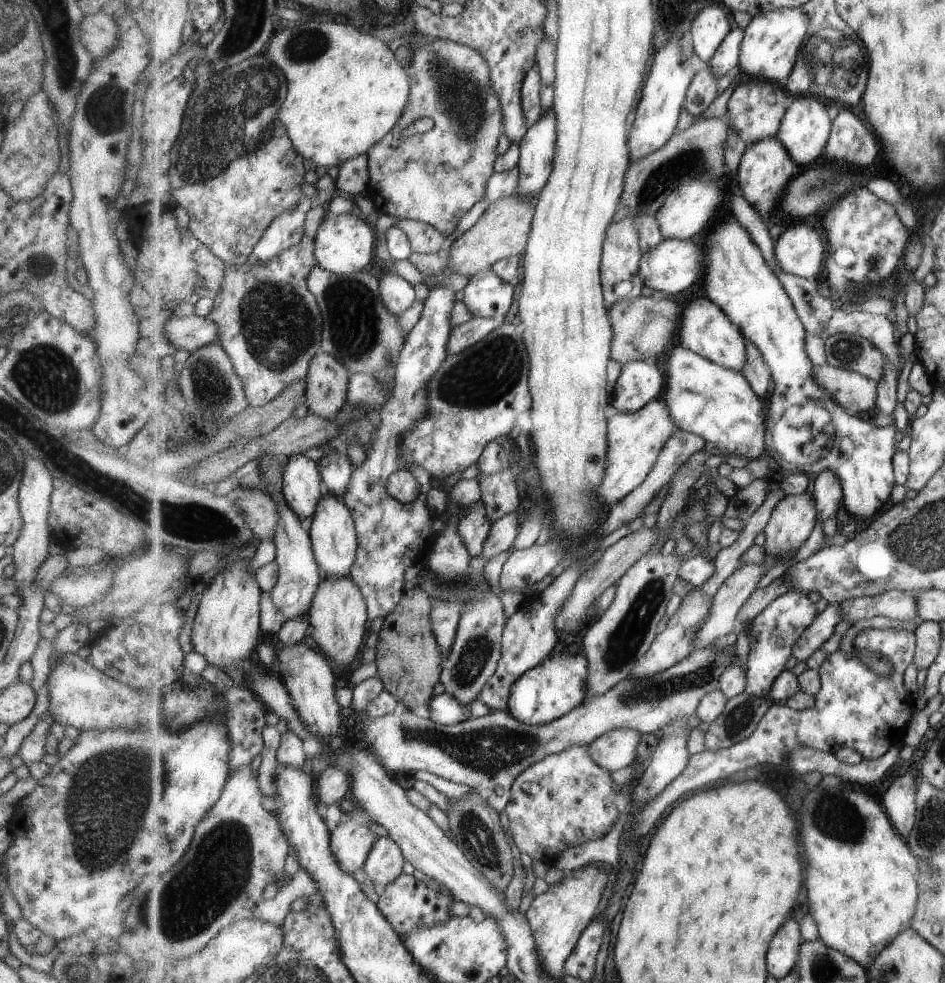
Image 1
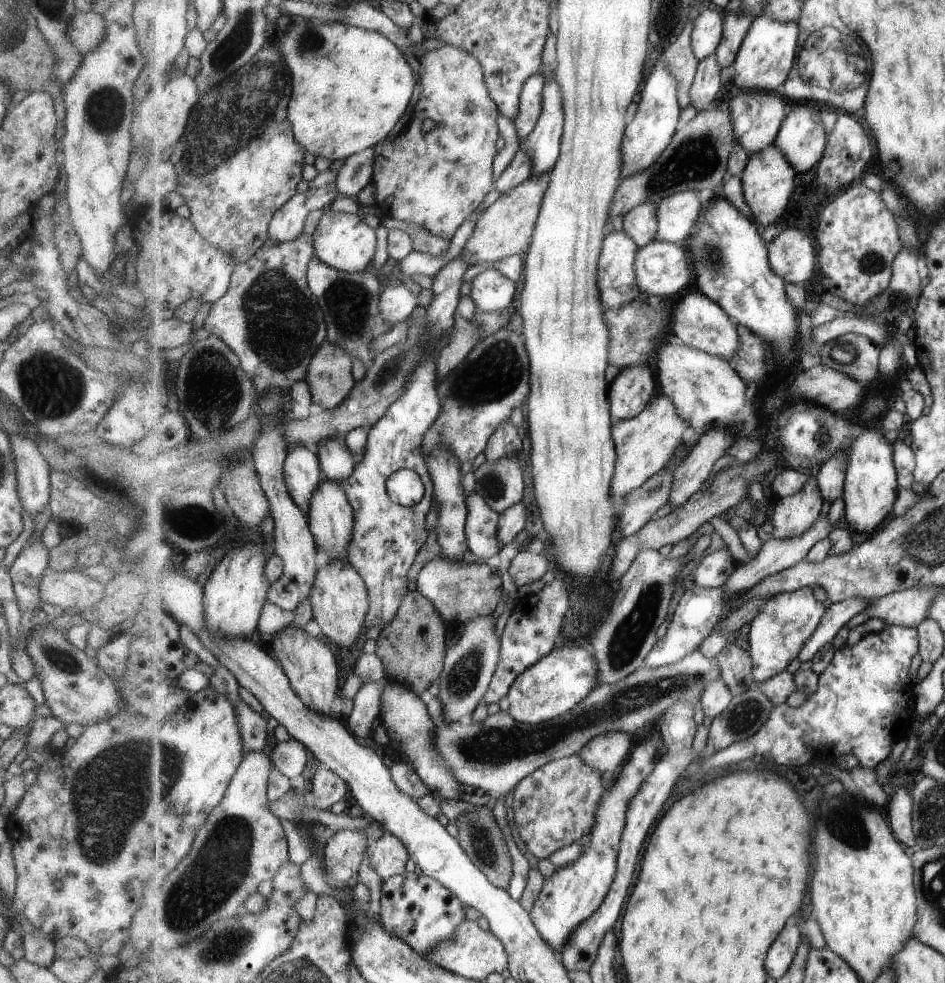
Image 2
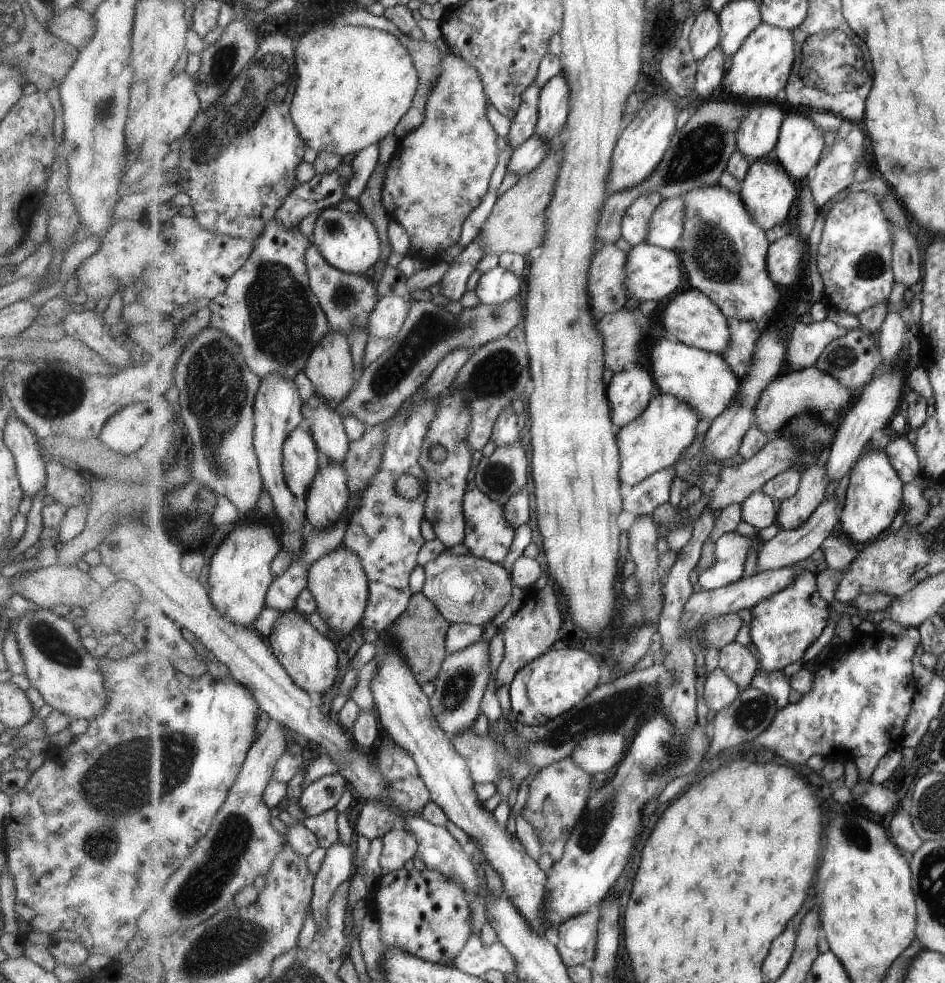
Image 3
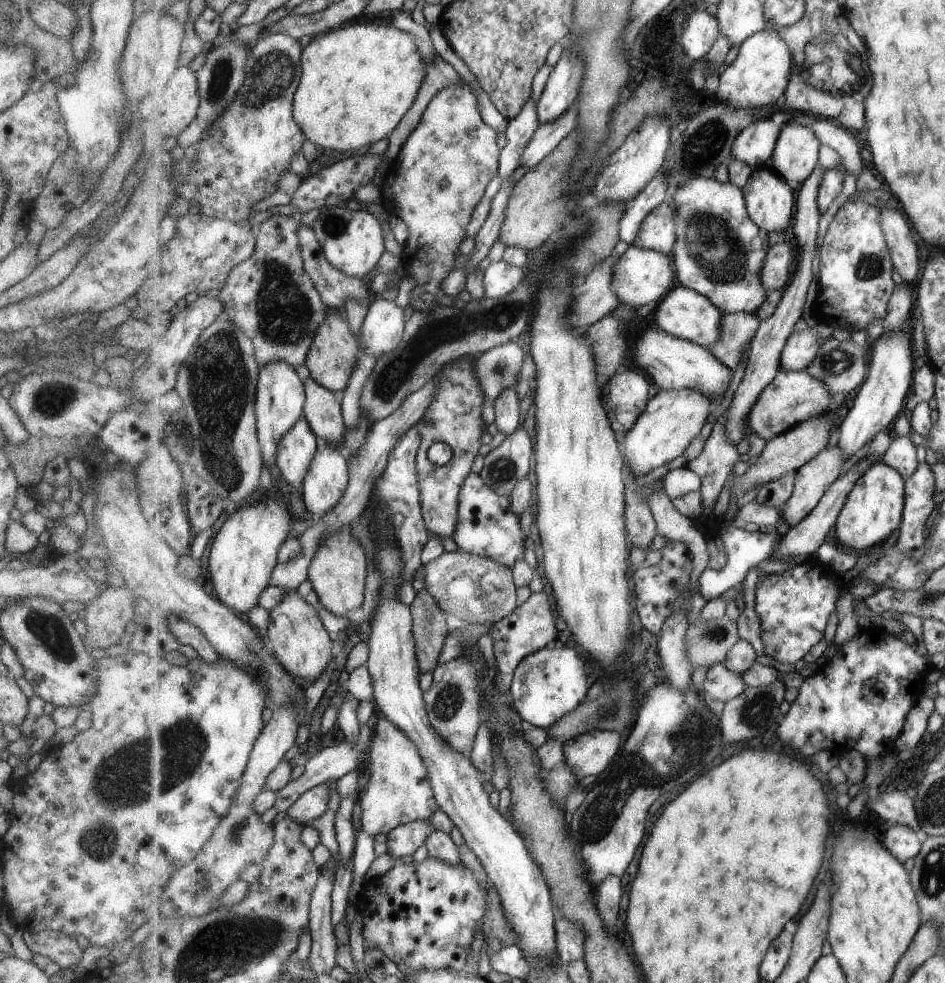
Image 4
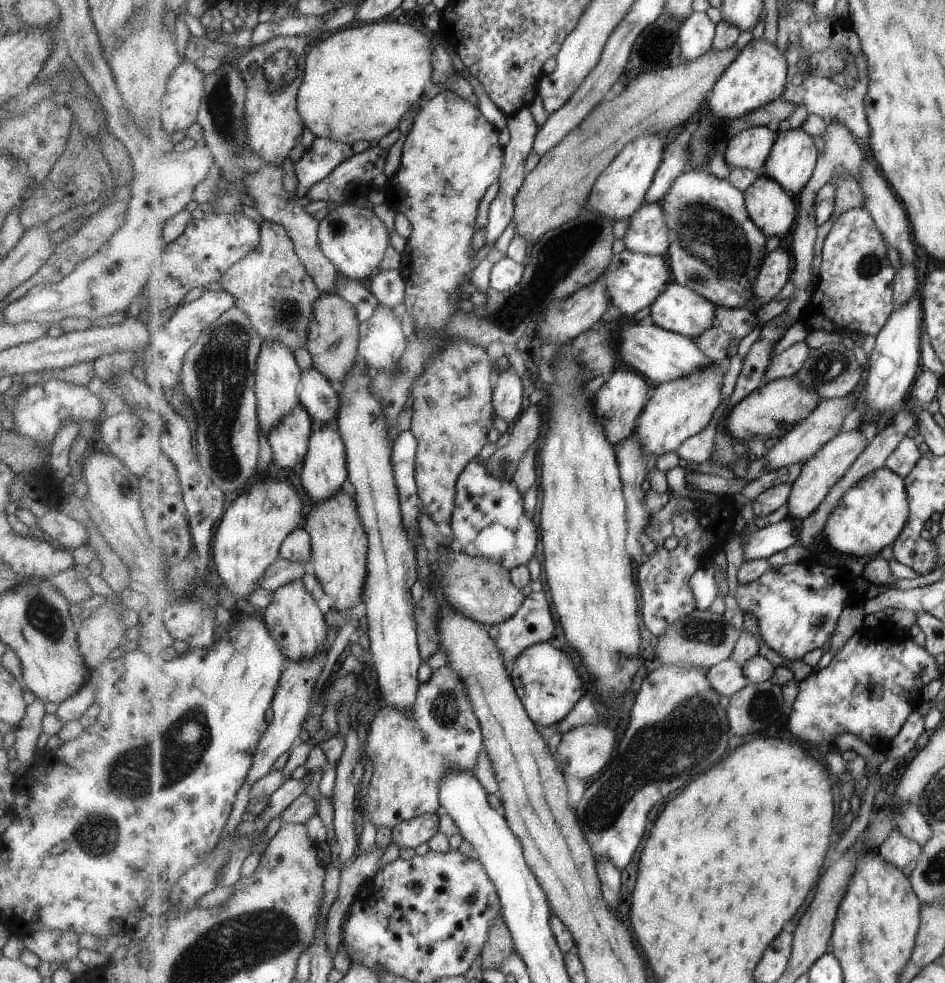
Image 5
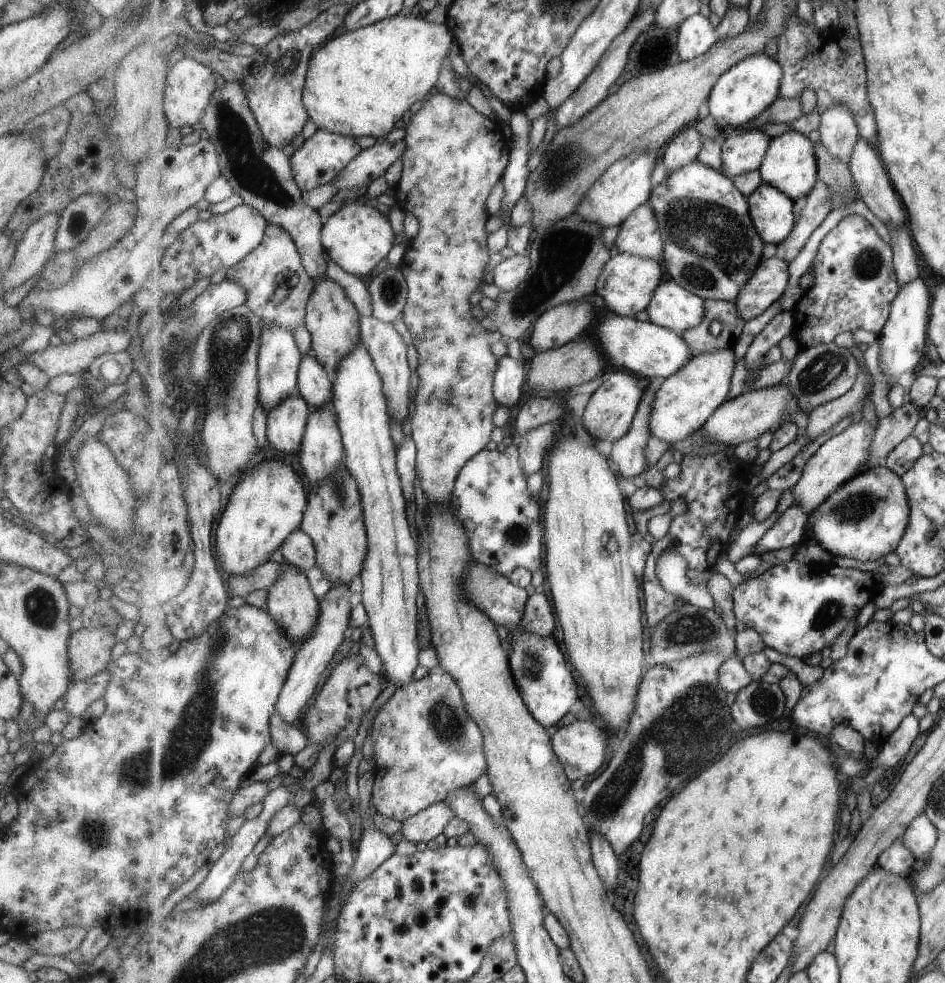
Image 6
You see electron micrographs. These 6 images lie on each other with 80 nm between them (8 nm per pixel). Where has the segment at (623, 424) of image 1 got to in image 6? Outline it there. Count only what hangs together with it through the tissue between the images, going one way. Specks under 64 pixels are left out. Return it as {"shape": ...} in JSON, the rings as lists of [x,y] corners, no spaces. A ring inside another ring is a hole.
{"shape":[[[725,347],[708,353],[695,353],[677,373],[660,381],[651,415],[651,432],[665,442],[674,443],[693,435],[710,420],[714,412],[729,398],[731,378],[737,356],[733,347]]]}

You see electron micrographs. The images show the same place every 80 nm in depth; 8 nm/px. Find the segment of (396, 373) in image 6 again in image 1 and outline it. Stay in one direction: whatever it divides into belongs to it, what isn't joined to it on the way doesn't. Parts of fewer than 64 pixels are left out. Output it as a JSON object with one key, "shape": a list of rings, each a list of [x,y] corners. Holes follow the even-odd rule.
{"shape":[[[383,274],[380,278],[380,291],[384,305],[397,316],[409,310],[417,300],[415,286],[397,274]]]}

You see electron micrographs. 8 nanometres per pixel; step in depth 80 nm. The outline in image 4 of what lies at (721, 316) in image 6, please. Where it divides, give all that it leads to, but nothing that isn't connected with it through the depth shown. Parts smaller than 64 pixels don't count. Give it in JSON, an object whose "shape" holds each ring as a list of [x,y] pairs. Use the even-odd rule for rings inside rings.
{"shape":[[[739,311],[723,314],[720,341],[709,349],[734,371],[743,358],[743,348],[755,338],[762,321],[753,313]]]}

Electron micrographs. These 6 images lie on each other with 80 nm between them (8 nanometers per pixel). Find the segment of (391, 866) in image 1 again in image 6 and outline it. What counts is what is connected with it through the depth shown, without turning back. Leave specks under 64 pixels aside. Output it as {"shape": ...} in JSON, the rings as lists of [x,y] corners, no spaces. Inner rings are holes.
{"shape":[[[442,800],[408,818],[403,822],[400,831],[406,840],[415,844],[421,841],[426,843],[443,834],[448,823],[455,817],[457,816],[453,807],[446,800]]]}

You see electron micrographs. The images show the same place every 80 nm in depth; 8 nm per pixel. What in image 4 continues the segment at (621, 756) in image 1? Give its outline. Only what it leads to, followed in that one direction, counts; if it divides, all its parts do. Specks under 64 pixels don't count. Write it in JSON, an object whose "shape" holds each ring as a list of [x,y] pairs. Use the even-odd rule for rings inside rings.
{"shape":[[[591,731],[564,744],[564,760],[579,779],[590,774],[597,776],[612,764],[621,742],[623,736],[619,732]]]}

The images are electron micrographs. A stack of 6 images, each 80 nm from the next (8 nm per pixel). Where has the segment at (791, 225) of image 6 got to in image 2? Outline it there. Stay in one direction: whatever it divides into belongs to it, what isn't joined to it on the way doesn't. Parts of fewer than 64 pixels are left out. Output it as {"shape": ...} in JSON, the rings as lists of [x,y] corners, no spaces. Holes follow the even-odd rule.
{"shape":[[[776,144],[750,155],[741,180],[747,204],[751,207],[756,222],[762,228],[773,224],[787,210],[787,206],[791,202],[791,196],[795,192],[795,176],[797,176],[797,173],[795,167]]]}

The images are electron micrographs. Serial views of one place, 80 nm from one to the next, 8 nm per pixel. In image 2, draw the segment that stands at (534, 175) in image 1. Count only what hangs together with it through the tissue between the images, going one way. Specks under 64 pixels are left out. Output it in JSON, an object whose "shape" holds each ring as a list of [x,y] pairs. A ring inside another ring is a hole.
{"shape":[[[553,78],[543,91],[543,108],[533,132],[522,140],[522,146],[532,156],[532,175],[553,170],[561,154],[565,111],[560,82]]]}

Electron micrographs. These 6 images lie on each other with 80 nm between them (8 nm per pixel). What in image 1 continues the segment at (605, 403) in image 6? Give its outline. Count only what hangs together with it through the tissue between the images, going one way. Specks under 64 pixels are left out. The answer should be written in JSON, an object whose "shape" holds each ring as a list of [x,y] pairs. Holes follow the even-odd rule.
{"shape":[[[631,361],[621,366],[611,397],[612,413],[637,413],[656,398],[661,398],[666,386],[663,372],[656,364]]]}

